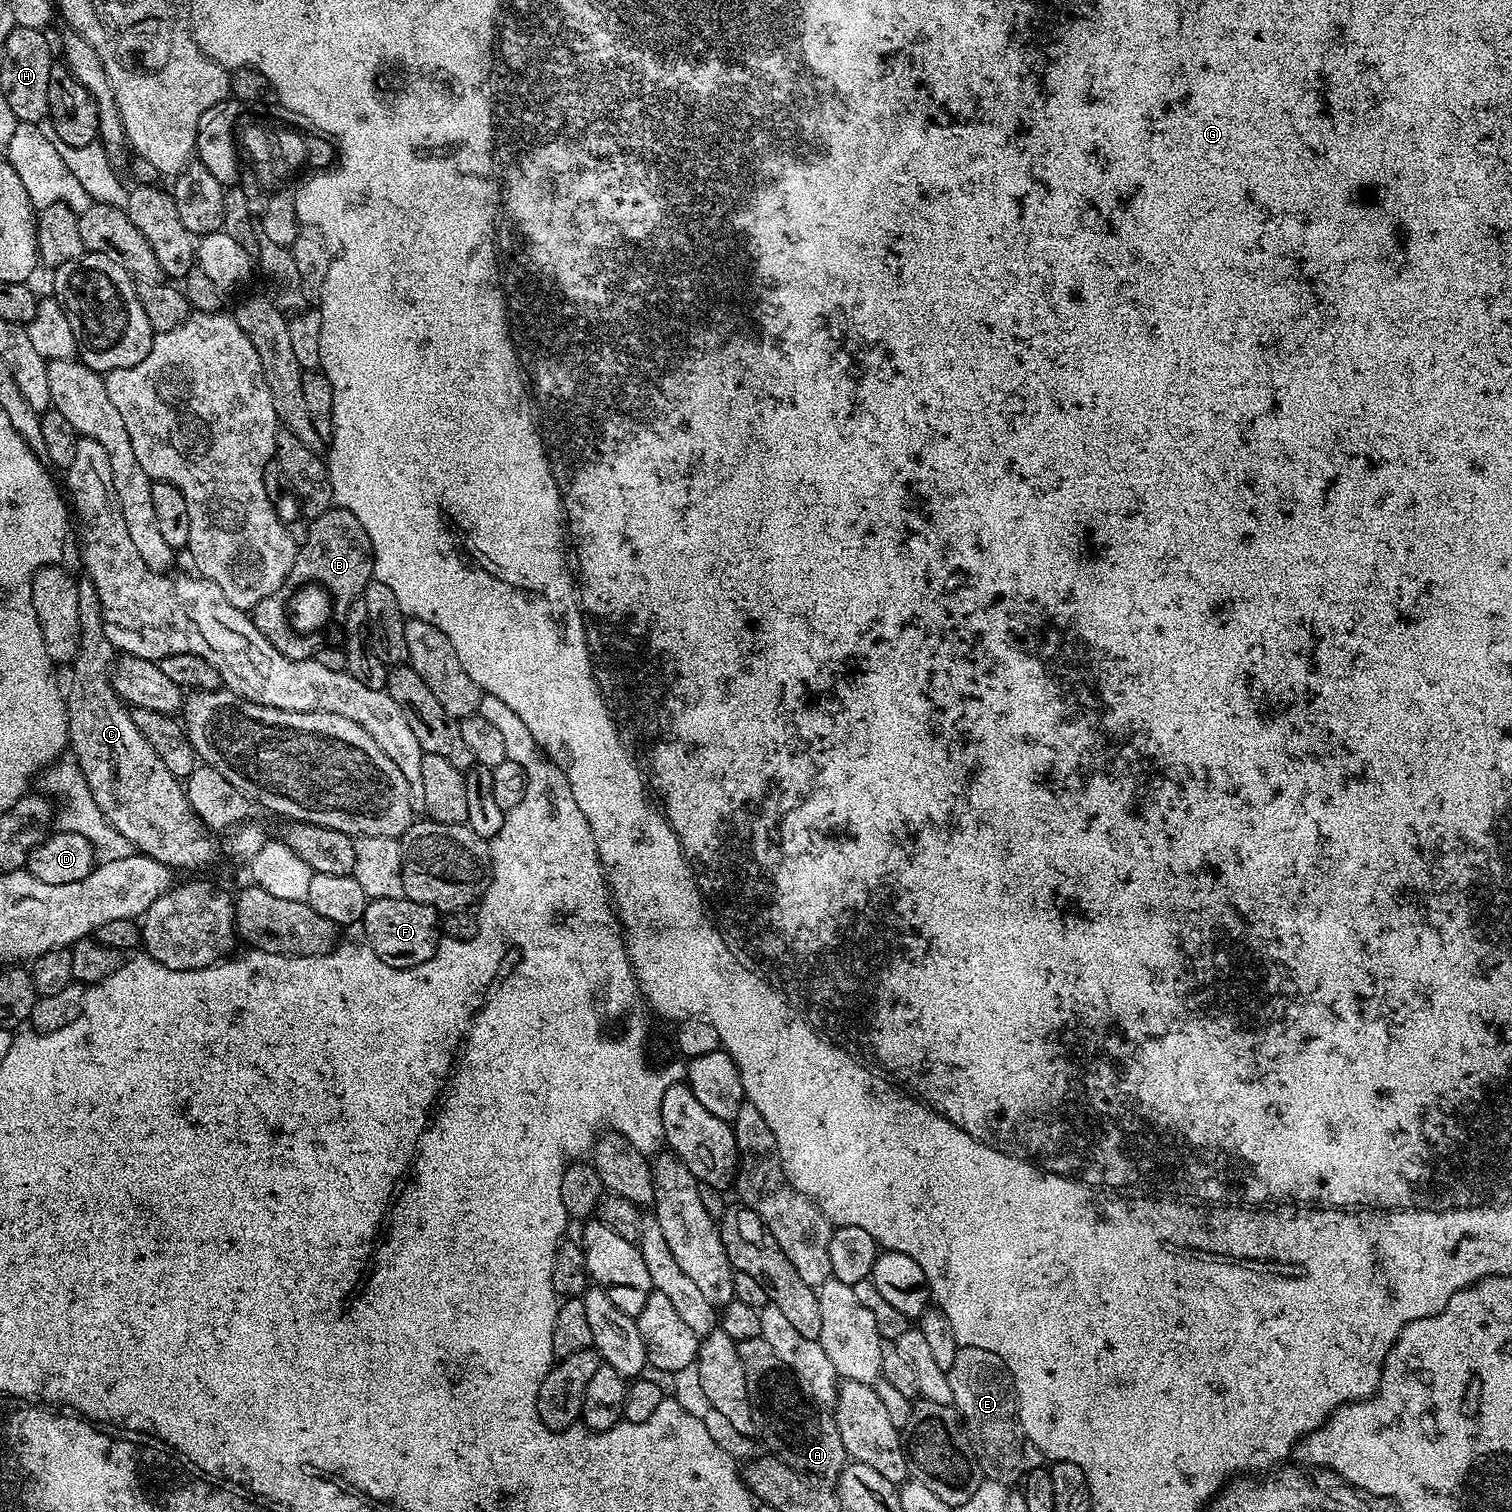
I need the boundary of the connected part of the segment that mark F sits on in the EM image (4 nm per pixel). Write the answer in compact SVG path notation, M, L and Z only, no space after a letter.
M378 898L377 900L369 899L364 918L362 929L364 928L363 939L368 947L386 962L386 966L395 968L413 968L422 962L426 962L436 952L436 947L440 945L442 939L442 916L435 908L419 904L407 898Z

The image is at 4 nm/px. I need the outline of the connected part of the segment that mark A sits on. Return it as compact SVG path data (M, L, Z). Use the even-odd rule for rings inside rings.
M758 1335L736 1341L736 1349L742 1370L746 1370L746 1390L759 1439L764 1439L781 1462L790 1466L790 1470L794 1470L809 1484L835 1485L849 1459L848 1451L842 1446L842 1434L838 1434L835 1419L823 1420L820 1417L823 1415L804 1399L792 1373L785 1368L782 1358L774 1354L770 1342Z

